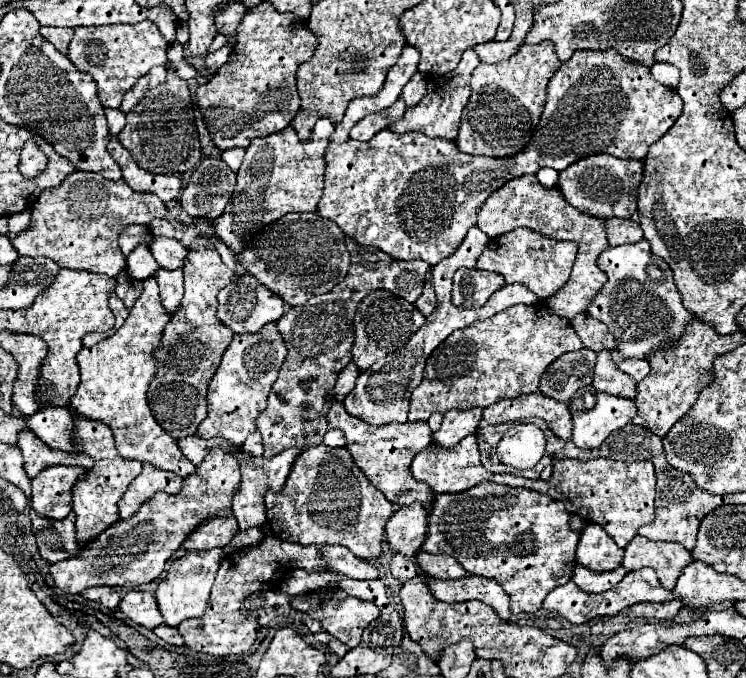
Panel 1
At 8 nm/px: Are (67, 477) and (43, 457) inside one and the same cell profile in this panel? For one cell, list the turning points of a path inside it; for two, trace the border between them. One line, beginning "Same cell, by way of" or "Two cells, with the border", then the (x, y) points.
Two cells, with the border (31, 479), (35, 478), (35, 476), (38, 476), (43, 470), (45, 470), (45, 468), (56, 465), (81, 467), (87, 469), (88, 471)

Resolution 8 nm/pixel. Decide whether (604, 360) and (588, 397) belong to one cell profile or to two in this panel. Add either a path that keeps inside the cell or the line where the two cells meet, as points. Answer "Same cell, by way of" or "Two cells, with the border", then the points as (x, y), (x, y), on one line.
Two cells, with the border (592, 385), (593, 388), (595, 388), (595, 390), (607, 392), (607, 394), (612, 394), (613, 396), (620, 396), (623, 398), (634, 400)

